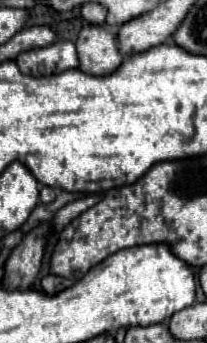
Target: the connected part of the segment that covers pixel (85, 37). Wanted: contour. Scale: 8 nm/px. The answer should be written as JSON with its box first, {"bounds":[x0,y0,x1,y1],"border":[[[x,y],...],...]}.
{"bounds":[75,26,123,76],"border":[[[85,26],[79,32],[75,48],[79,56],[79,70],[85,74],[105,76],[123,62],[123,56],[117,50],[115,32],[109,32],[103,26]]]}

